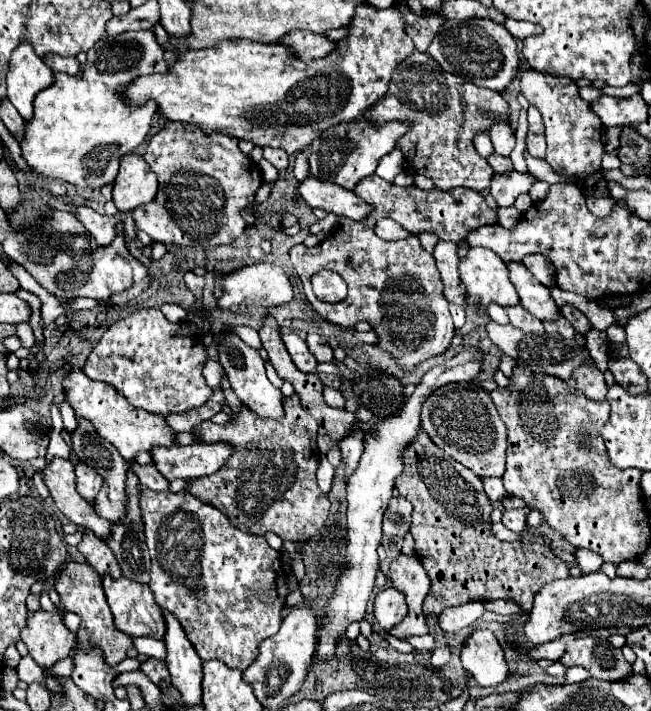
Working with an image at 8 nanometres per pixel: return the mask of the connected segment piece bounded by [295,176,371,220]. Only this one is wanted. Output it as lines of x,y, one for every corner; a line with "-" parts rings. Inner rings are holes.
311,176
299,182
295,194
309,208
323,208
331,214
353,218
353,220
363,220
371,212
371,208
351,190
343,190
341,186
335,186
333,182
311,178

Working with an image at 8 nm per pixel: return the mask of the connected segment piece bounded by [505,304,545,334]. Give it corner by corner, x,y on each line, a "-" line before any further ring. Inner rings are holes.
519,304
505,308
505,312
507,312
507,316
509,316
509,320
511,320
511,324
513,324
515,328
519,328
519,330
523,330
523,332
533,332
533,334
545,332
541,320
537,320
537,318
531,316
531,314
527,314

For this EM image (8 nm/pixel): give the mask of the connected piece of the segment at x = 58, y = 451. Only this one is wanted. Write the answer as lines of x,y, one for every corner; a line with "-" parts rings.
51,402
51,418
53,418
53,436
51,436
51,444
47,448
47,456
45,456
47,462
51,458
55,458
55,456
61,456
61,458
69,458
71,456
71,448
61,438
63,420
61,420
61,410
59,410
57,402

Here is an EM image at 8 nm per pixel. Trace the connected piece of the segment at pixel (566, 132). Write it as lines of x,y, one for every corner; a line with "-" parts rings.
525,70
521,72
521,94
543,116
545,140
547,140
545,160
554,171
573,180
585,180
593,172
597,172
603,156
603,144
601,144
603,124
593,114
589,104
581,100
575,82
563,76

